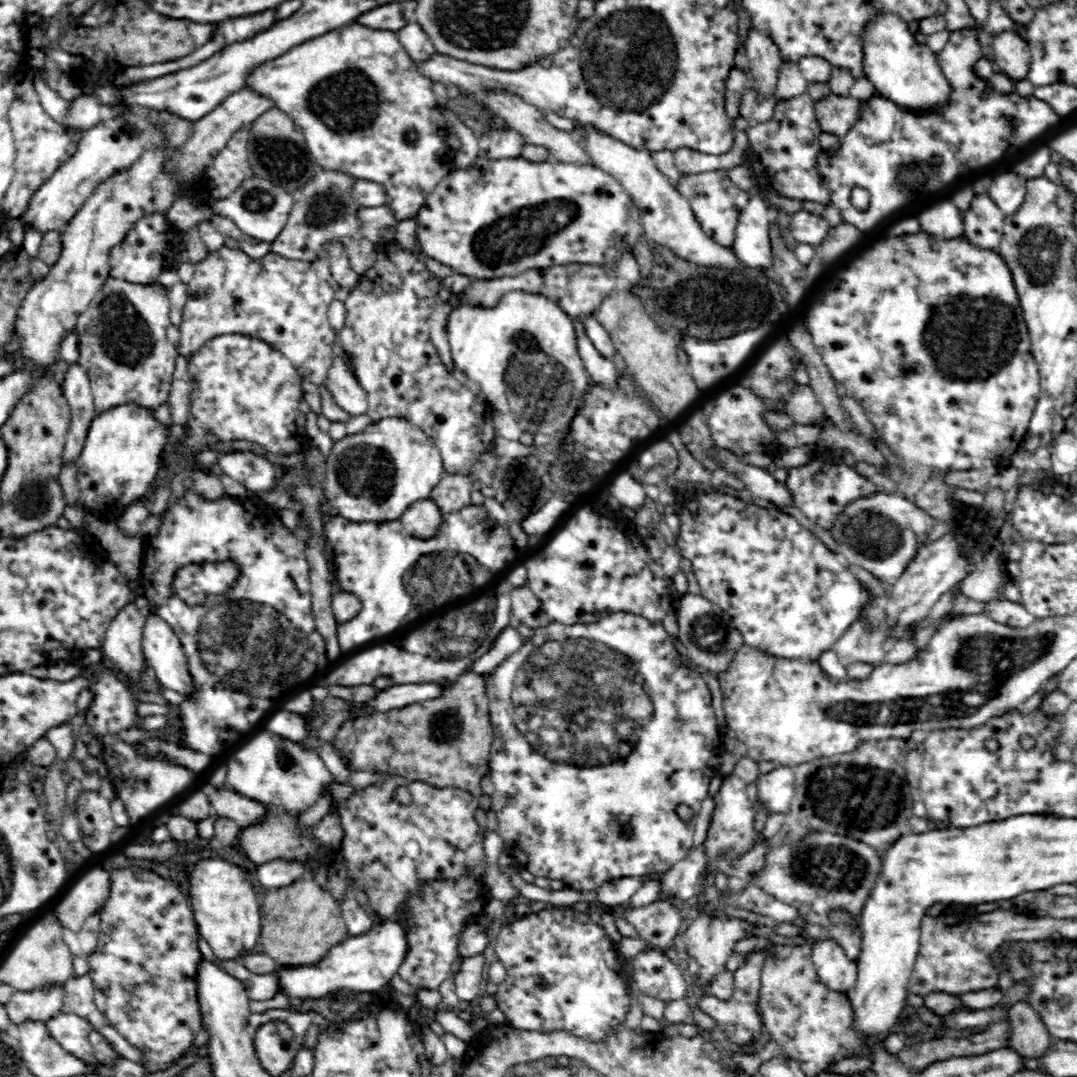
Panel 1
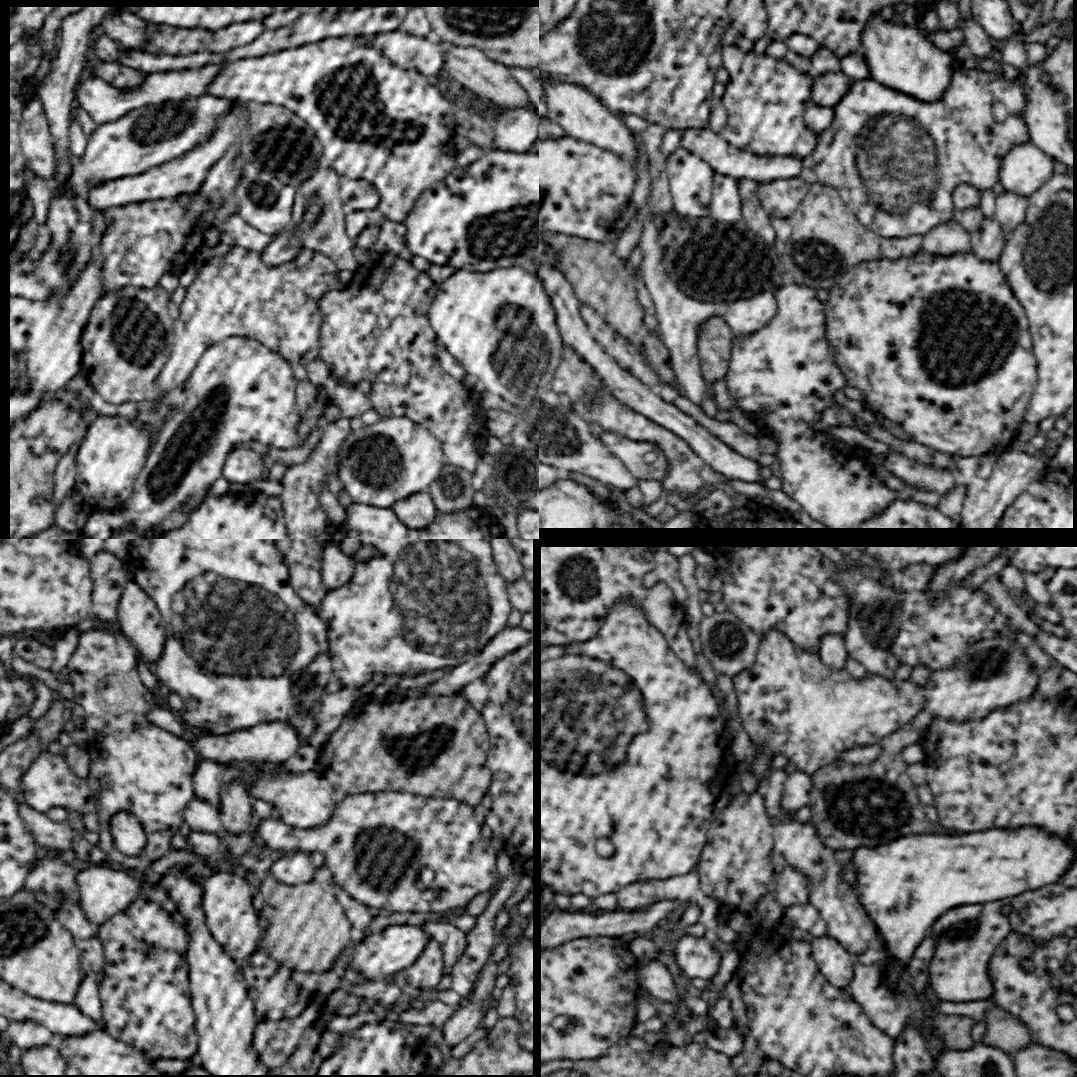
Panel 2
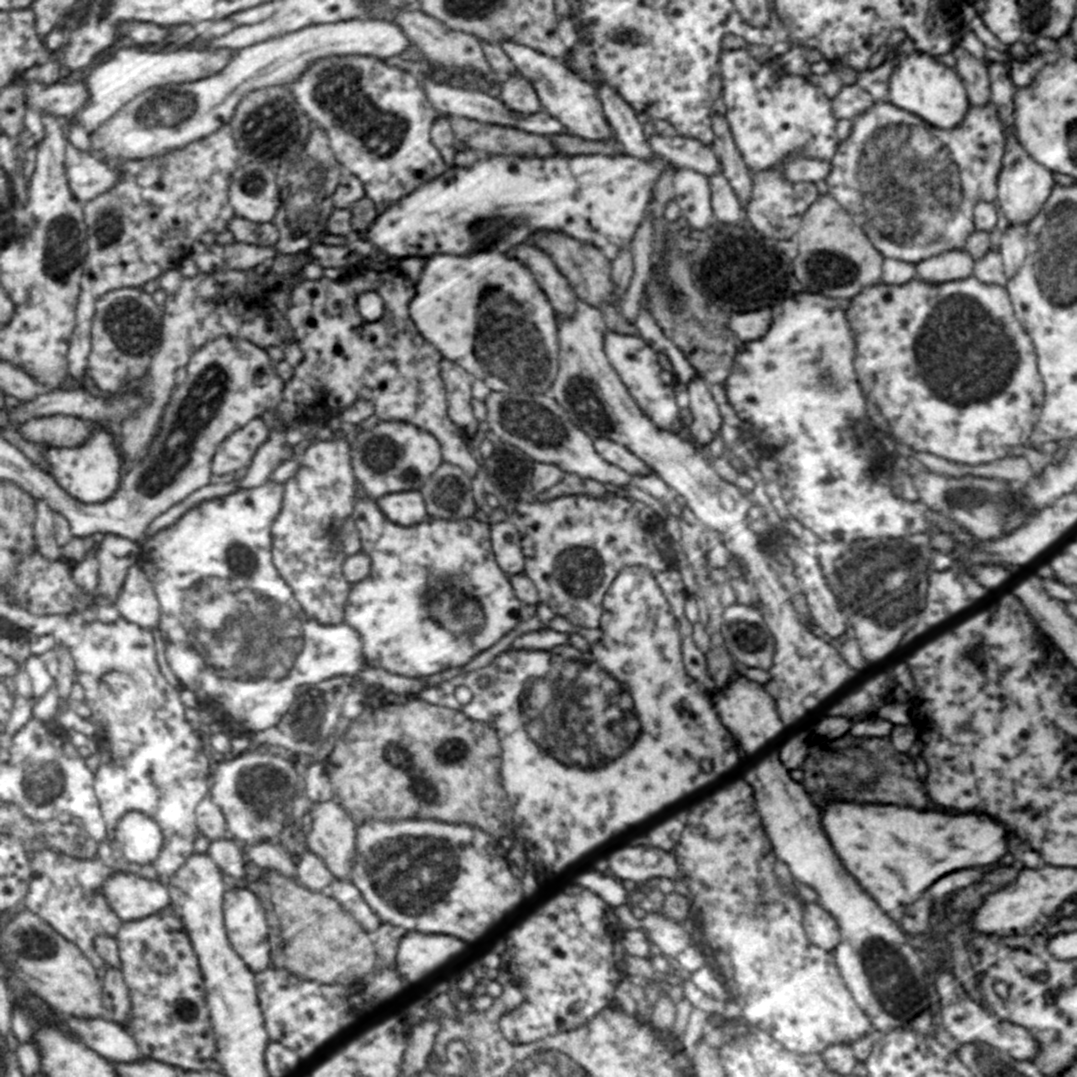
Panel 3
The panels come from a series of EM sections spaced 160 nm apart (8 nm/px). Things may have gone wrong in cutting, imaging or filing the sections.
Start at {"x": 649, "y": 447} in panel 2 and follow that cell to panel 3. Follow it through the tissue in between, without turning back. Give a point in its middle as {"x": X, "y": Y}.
{"x": 612, "y": 452}

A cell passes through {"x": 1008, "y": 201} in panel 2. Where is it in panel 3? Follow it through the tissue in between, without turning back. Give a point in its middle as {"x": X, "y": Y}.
{"x": 1014, "y": 250}

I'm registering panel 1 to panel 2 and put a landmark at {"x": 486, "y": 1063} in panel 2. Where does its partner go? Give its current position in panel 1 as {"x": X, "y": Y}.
{"x": 487, "y": 1060}

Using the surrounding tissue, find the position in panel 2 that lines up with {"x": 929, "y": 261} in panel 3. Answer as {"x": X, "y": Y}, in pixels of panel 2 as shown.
{"x": 919, "y": 243}

